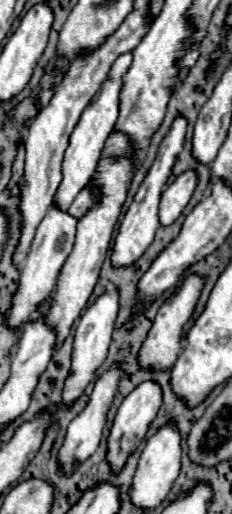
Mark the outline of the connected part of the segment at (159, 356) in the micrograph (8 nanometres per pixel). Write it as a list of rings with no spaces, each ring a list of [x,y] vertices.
[[[192,272],[190,276],[186,276],[186,280],[174,290],[174,294],[164,300],[164,304],[160,306],[158,314],[156,314],[156,320],[148,332],[148,338],[142,346],[142,350],[138,352],[138,362],[142,368],[156,368],[156,370],[164,370],[164,368],[170,368],[176,358],[180,356],[180,350],[184,348],[184,324],[192,318],[194,310],[196,310],[196,304],[200,300],[200,294],[204,290],[204,282],[206,278],[198,272]]]

